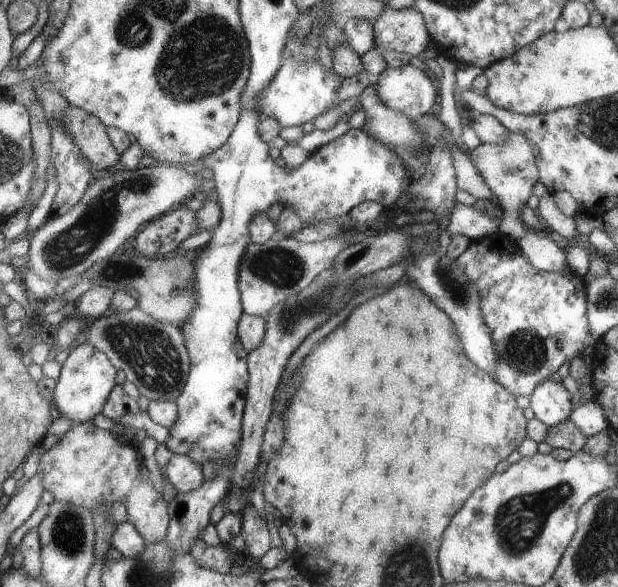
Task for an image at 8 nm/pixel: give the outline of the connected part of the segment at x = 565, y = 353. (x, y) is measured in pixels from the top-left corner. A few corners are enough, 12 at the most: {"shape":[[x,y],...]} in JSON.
{"shape":[[502,232],[456,259],[497,344],[495,378],[531,397],[595,346],[587,286]]}

